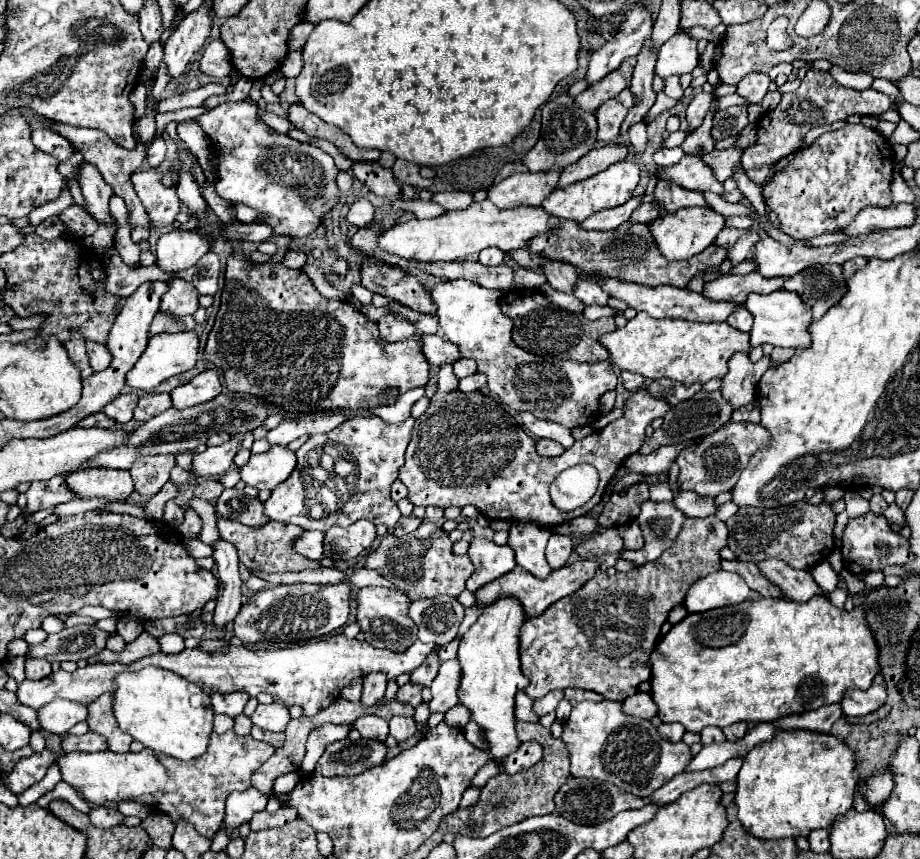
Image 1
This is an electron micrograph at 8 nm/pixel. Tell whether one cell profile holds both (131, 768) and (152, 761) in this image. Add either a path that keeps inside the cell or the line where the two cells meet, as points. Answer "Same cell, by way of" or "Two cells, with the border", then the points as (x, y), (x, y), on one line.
Same cell, by way of (139, 775)

